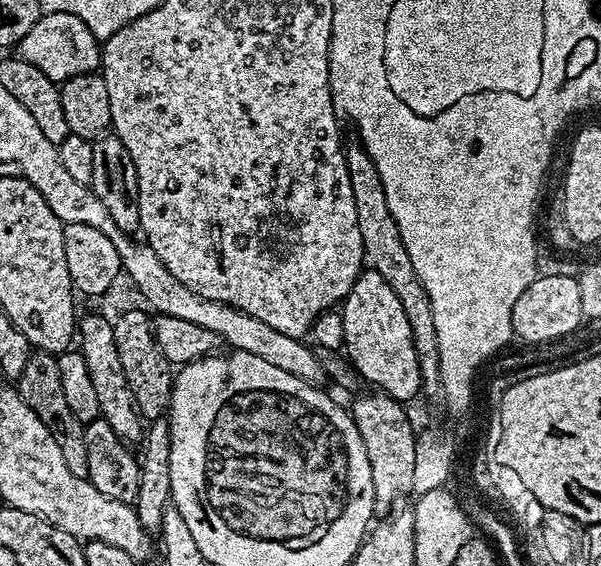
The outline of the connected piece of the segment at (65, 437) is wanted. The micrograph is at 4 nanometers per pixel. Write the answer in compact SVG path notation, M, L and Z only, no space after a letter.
M42 351L32 352L29 363L25 363L25 371L21 371L17 388L21 399L29 407L29 411L33 411L33 415L37 415L37 419L41 419L41 423L45 423L45 431L49 431L49 435L53 435L57 448L65 458L65 467L69 467L69 471L73 471L73 475L86 477L89 455L85 455L85 427L79 422L77 415L73 415L73 411L65 400L56 354Z

